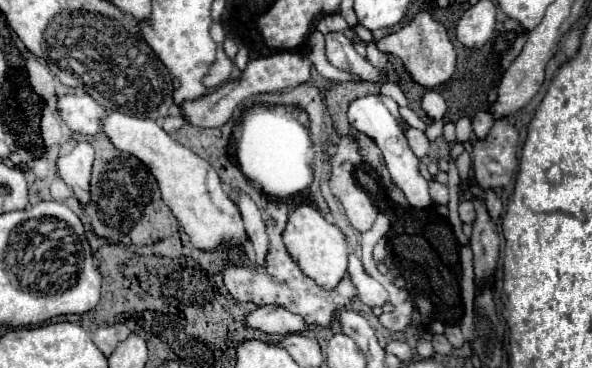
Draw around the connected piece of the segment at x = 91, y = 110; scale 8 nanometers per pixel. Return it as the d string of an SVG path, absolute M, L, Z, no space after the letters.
M77 93L65 95L59 99L59 115L69 125L71 131L81 135L95 135L103 129L101 121L111 113L109 109L101 107L91 95Z

